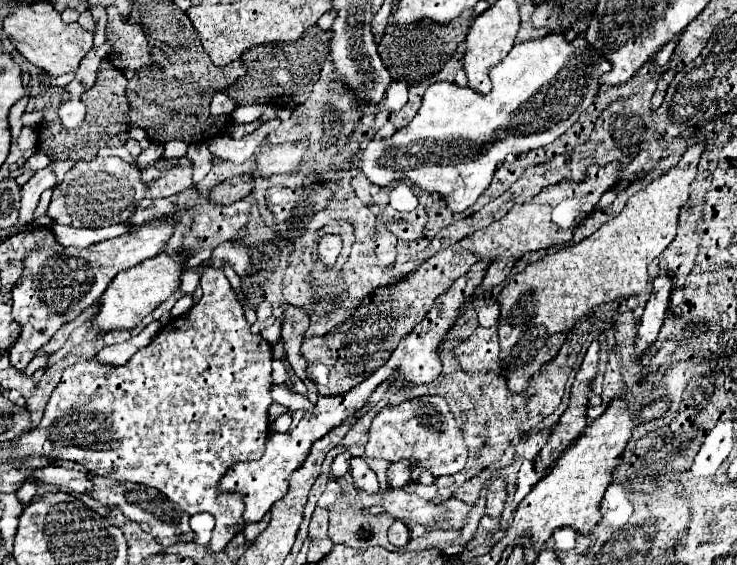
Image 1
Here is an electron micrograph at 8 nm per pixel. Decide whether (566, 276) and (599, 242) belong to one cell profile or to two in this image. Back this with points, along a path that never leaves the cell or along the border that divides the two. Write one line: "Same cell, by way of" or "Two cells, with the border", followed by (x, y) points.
Same cell, by way of (574, 272)

